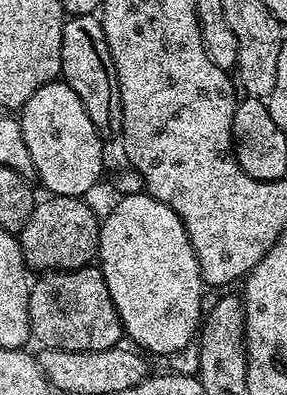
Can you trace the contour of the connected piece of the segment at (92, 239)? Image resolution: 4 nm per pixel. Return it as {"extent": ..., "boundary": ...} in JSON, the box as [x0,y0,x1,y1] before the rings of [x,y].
{"extent":[20,196,99,272],"boundary":[[[46,196],[34,207],[32,216],[28,216],[28,224],[20,232],[22,255],[27,267],[37,272],[61,272],[63,270],[79,270],[82,266],[89,266],[98,257],[98,228],[99,215],[94,215],[92,207],[82,198],[60,198]]]}

